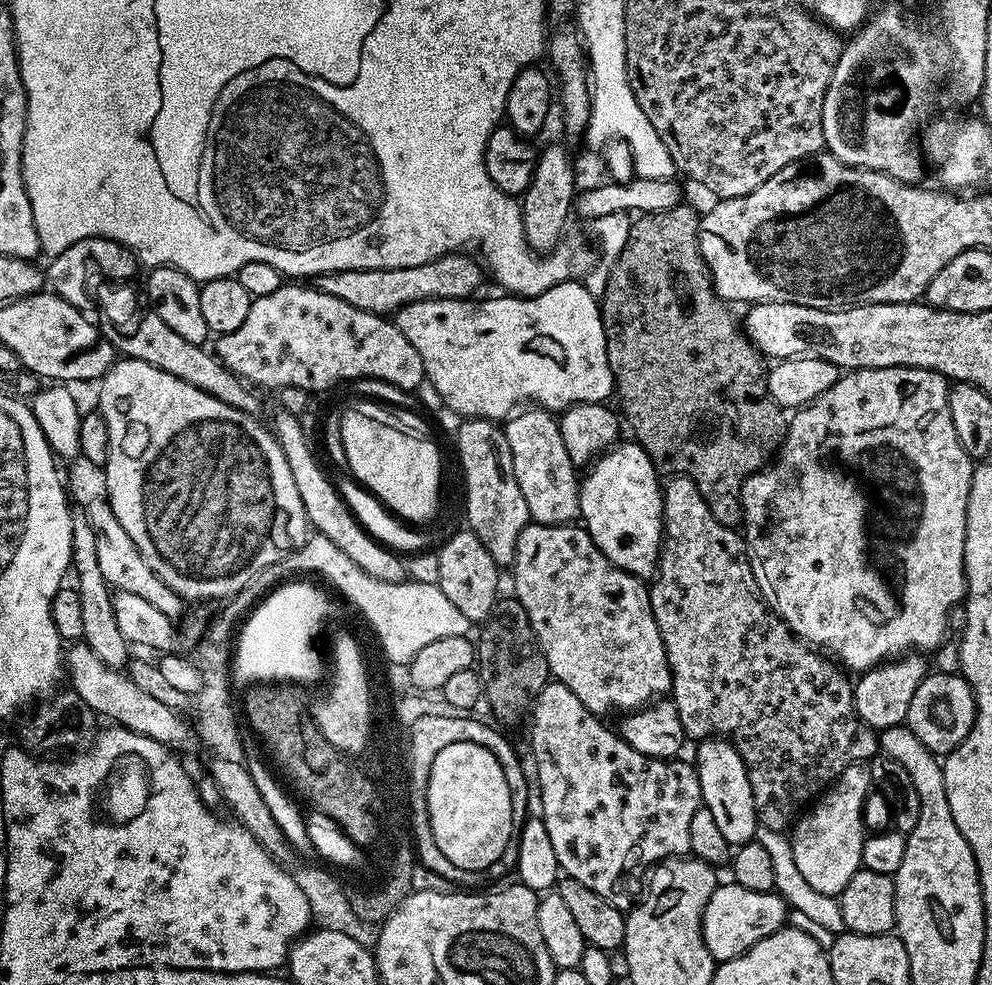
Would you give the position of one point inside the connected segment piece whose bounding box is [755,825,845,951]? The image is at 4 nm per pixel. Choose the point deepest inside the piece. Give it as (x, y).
(817, 914)

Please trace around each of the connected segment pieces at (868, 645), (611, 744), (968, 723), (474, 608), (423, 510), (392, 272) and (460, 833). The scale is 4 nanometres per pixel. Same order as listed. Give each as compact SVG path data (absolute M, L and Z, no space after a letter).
M858 368L845 371L840 380L834 382L830 390L826 390L826 394L804 405L789 419L788 433L780 445L780 451L768 467L761 468L746 478L740 491L740 501L744 507L742 539L746 545L748 562L752 565L752 573L759 580L761 589L766 590L770 597L776 615L797 638L823 650L845 669L856 674L913 650L940 648L949 631L948 615L951 608L959 605L966 595L966 502L970 498L974 461L962 442L958 442L954 418L948 405L949 387L948 377L925 368Z
M550 682L536 695L530 709L532 721L528 724L528 740L532 743L532 756L536 759L536 780L540 783L540 804L544 807L542 819L546 826L546 834L550 834L550 843L554 845L554 854L560 863L560 871L567 879L582 882L582 886L590 886L594 894L602 894L606 902L616 908L628 910L641 899L646 887L646 873L661 860L669 860L672 856L687 856L692 851L690 846L690 821L702 806L702 790L698 782L698 774L691 763L683 764L683 759L659 760L646 754L638 754L634 746L630 746L620 736L619 731L604 725L601 717L594 715L582 702L578 702L578 694L574 694L566 685Z
M929 673L914 692L907 711L906 726L928 750L945 756L965 740L976 717L976 700L968 681L959 673Z
M470 530L463 531L454 533L440 550L438 549L439 585L442 594L446 594L446 598L450 598L450 602L454 602L454 606L458 606L462 614L466 614L469 622L484 622L492 615L496 606L501 569L494 562L494 558L490 558L480 539Z
M358 410L340 416L342 446L345 447L347 471L352 471L357 481L367 488L385 508L408 522L428 520L440 508L440 452L436 444L424 436L411 436L389 424L374 422Z
M464 250L448 252L445 256L434 258L430 262L422 262L422 266L325 272L323 276L315 277L314 287L322 290L322 294L334 294L334 298L342 298L342 302L350 302L350 306L358 306L358 310L387 317L414 302L466 300L475 297L479 293L476 291L479 290L484 276L486 280L486 272L481 261L477 257L476 261L474 257L467 256L468 254Z
M473 741L454 742L444 750L439 750L429 776L426 802L434 842L437 843L438 850L456 866L471 868L484 874L491 861L502 859L509 851L510 846L507 844L511 845L514 840L514 828L512 832L514 797L509 788L505 787L505 780L503 766L486 746L476 745Z

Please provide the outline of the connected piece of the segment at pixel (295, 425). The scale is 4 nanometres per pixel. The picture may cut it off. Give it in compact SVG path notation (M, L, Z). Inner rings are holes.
M283 410L277 413L274 435L286 454L286 462L290 462L290 470L294 474L294 486L298 486L298 494L302 498L302 506L308 515L309 525L319 535L330 538L330 542L334 542L334 546L338 546L338 550L342 550L342 554L346 554L346 558L350 558L354 566L370 574L370 578L378 578L384 582L402 582L409 579L403 559L393 549L373 538L360 525L360 521L344 501L338 488L324 477L323 470L316 465L316 460L312 457L312 448L304 437L304 428L299 424L300 420Z

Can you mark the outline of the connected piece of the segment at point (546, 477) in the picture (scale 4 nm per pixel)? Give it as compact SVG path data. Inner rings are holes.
M532 406L529 409L513 415L503 425L504 437L512 455L514 478L518 478L518 490L522 490L522 498L526 498L528 515L535 523L571 524L580 515L580 480L577 465L573 464L570 454L566 454L566 442L562 442L557 417L548 409L539 406Z

